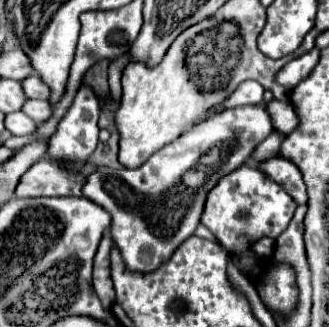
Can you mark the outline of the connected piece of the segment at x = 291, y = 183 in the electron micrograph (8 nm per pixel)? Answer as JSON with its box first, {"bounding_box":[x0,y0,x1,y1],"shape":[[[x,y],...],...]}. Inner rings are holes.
{"bounding_box":[257,160,307,204],"shape":[[[263,160],[263,162],[257,164],[257,168],[265,176],[269,176],[273,182],[283,186],[297,204],[307,204],[305,182],[301,178],[299,168],[295,168],[293,162],[287,162],[287,160]]]}

